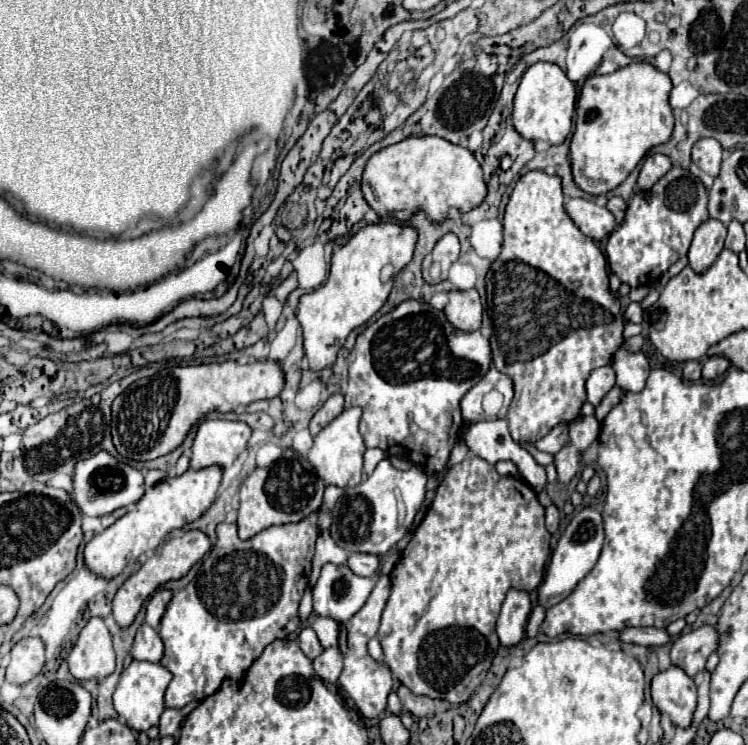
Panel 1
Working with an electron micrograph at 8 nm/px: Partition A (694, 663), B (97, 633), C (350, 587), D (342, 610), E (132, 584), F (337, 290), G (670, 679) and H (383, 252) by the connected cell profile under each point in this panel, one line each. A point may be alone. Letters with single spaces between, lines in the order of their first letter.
A
B
C D
E
F H
G

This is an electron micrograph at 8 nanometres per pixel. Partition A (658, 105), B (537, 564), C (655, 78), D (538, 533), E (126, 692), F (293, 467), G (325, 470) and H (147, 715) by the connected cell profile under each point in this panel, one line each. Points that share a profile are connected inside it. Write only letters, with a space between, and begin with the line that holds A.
A C
B D
E H
F
G

